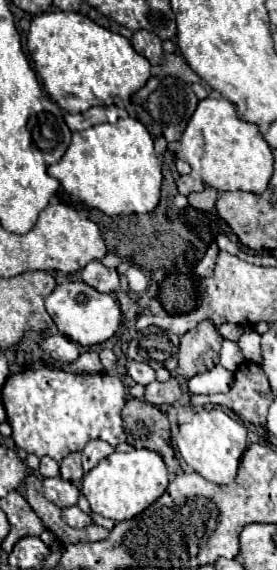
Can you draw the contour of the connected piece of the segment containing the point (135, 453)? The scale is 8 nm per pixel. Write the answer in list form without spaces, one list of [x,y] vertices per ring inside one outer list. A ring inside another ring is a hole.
[[[133,449],[127,453],[111,453],[105,461],[99,461],[85,477],[81,493],[91,503],[91,511],[109,517],[113,521],[125,521],[145,511],[167,489],[167,467],[159,453],[149,449]]]

